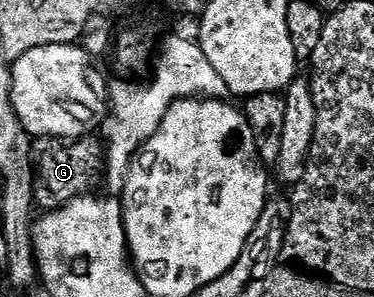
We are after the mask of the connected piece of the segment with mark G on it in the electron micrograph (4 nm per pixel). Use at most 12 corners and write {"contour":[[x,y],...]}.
{"contour":[[97,136],[33,142],[34,204],[91,192],[107,164]]}

